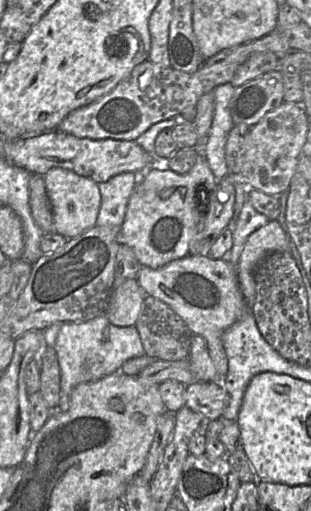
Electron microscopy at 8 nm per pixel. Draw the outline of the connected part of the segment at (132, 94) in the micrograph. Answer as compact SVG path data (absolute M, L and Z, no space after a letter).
M276 28L259 39L219 51L204 60L193 73L186 73L145 60L136 65L130 74L109 93L72 110L59 123L56 130L79 138L136 140L151 125L174 116L181 116L185 109L196 107L203 94L213 91L218 85L230 82L238 67L250 55L272 52L282 60L290 51L287 39Z

